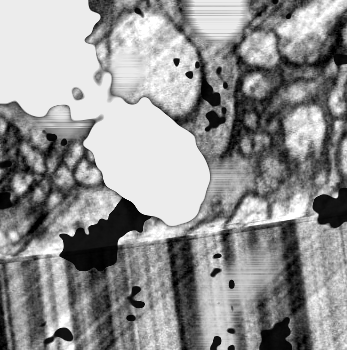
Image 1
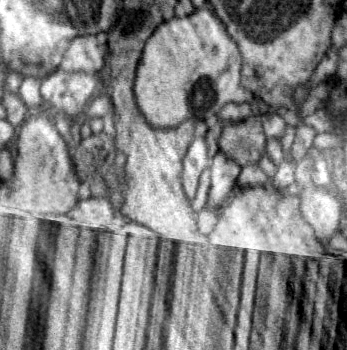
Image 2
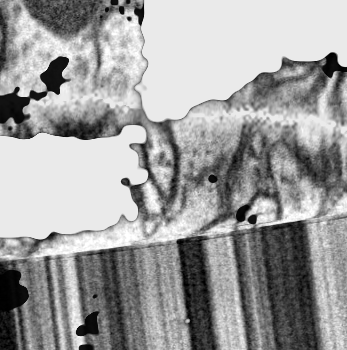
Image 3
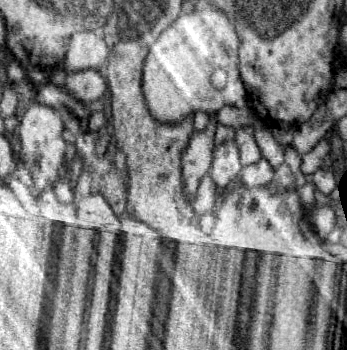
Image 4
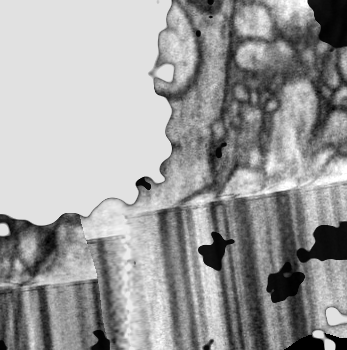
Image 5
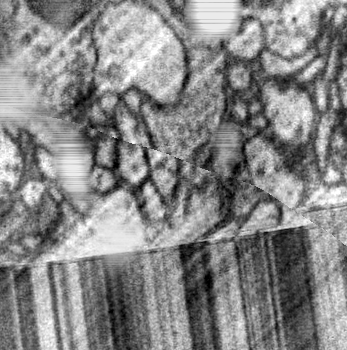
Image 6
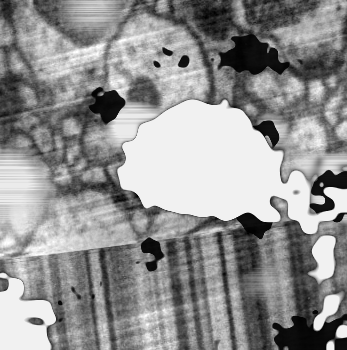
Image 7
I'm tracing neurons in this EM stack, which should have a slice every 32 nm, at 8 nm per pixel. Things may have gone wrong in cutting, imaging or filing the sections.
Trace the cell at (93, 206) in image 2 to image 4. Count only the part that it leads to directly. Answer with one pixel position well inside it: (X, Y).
(93, 213)

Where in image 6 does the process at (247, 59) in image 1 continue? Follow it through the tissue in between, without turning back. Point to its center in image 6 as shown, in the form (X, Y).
(245, 38)

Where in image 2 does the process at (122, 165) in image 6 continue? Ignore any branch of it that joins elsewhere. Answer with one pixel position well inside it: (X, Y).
(223, 173)

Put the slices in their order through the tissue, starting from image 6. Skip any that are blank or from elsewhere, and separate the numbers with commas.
6, 3, 1, 4, 5, 7, 2

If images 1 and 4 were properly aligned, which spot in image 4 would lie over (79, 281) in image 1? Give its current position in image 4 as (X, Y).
(267, 281)

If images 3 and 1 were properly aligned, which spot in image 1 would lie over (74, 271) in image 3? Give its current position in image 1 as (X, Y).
(63, 270)

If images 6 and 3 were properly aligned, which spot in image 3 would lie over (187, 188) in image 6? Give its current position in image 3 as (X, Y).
(185, 182)

